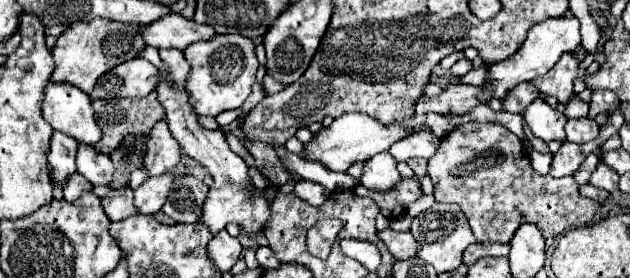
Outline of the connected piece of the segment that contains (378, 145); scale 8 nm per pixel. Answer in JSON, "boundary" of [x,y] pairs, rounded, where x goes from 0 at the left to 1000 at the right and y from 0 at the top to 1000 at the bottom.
{"boundary":[[[544,410],[544,417],[532,424],[532,439],[525,446],[525,460],[516,460],[516,468],[503,475],[497,489],[497,511],[487,532],[481,532],[471,496],[459,496],[456,504],[456,540],[468,547],[475,561],[484,561],[490,576],[503,576],[503,583],[516,590],[522,612],[551,619],[560,590],[583,583],[595,554],[614,547],[627,511],[633,511],[637,496],[652,489],[656,475],[659,468],[652,453],[640,453],[633,439],[605,446],[598,424],[589,424],[583,410]]]}

